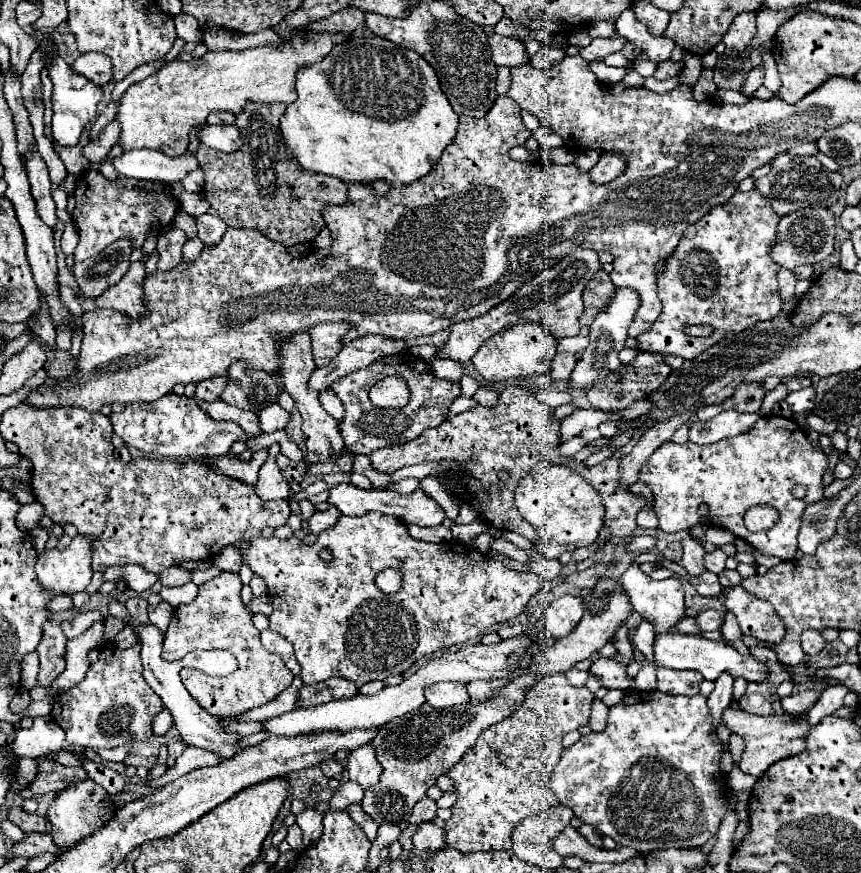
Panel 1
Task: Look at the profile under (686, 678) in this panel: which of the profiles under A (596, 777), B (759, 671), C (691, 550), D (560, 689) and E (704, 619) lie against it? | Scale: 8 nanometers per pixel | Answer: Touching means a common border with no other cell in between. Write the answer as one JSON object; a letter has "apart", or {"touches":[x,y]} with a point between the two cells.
{"A":{"touches":[676,694]},"B":{"touches":[683,669]},"C":"apart","D":"apart","E":"apart"}

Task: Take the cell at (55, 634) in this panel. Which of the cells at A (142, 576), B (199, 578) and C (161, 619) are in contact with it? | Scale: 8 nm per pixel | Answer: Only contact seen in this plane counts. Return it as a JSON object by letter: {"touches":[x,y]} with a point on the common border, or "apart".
{"A":"apart","B":"apart","C":"apart"}

